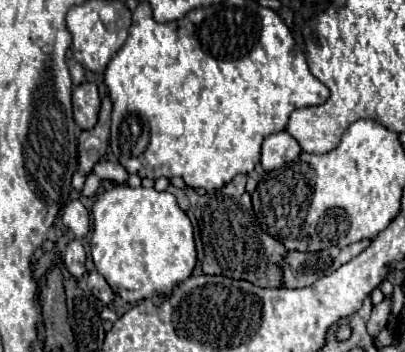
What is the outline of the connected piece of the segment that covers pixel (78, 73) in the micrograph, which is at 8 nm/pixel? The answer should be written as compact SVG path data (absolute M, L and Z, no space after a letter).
M68 53L68 59L66 59L66 63L68 63L68 69L70 69L70 77L72 77L72 83L74 85L80 85L82 81L84 81L84 67Z

